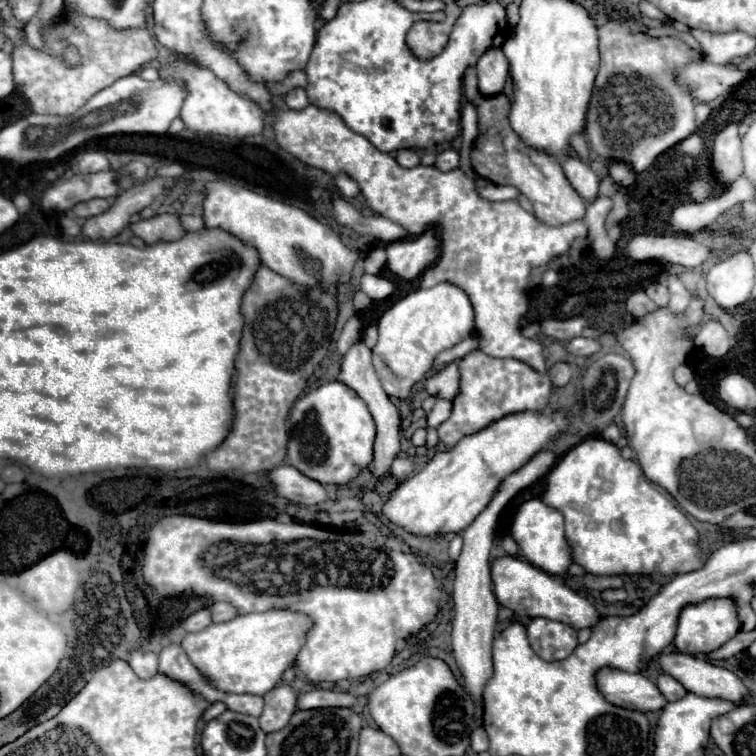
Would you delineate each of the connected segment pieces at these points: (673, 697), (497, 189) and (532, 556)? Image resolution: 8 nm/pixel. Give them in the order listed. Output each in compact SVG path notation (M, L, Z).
M660 673L660 675L658 675L656 685L658 685L660 693L666 697L666 701L678 701L678 699L682 699L682 697L688 693L674 677L670 677L670 675L666 675L666 673Z
M500 185L476 187L476 193L488 201L508 201L520 197L520 191L516 187L500 187Z
M540 499L524 501L514 511L512 525L510 525L510 535L518 543L524 559L530 561L532 565L536 565L538 569L550 573L550 575L564 575L566 569L572 563L570 547L564 541L564 517L558 509L552 509L552 507L544 505Z

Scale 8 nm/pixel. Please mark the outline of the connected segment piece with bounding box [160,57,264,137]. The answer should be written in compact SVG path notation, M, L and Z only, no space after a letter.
M182 57L182 61L174 61L168 67L162 67L160 77L176 77L186 81L190 95L186 97L180 113L186 129L196 133L220 133L220 135L236 135L236 137L258 135L262 131L262 115L264 115L262 109L254 101L234 93L224 81L214 77L210 69Z

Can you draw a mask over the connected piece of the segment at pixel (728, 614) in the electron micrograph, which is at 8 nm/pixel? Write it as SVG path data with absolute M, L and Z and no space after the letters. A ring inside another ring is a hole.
M708 599L704 603L686 605L680 613L678 631L674 645L682 653L698 655L698 653L710 653L720 649L726 641L730 641L740 631L740 621L736 617L736 605L732 599Z

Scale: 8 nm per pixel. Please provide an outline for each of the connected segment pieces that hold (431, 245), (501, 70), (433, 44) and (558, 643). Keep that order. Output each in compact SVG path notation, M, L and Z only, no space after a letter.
M430 229L412 239L400 239L386 247L388 269L402 279L420 277L430 265L436 263L440 253L440 243L436 233Z
M500 47L486 49L480 61L476 63L478 73L478 87L484 95L502 93L506 79L508 79L508 59L504 57Z
M448 19L436 21L436 23L434 21L416 21L406 35L406 43L418 59L428 61L444 51L450 31L452 31L452 23Z
M532 619L526 627L532 649L544 661L560 661L568 657L578 645L578 631L566 623L552 619Z

